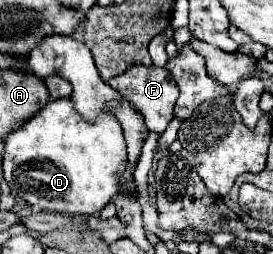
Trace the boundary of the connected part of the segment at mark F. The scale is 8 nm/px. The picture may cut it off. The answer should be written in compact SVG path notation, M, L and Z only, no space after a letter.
M134 65L130 67L126 73L110 79L110 87L114 87L126 101L130 101L132 105L136 105L138 109L142 109L142 115L146 119L146 127L158 135L162 135L166 131L166 125L170 123L170 119L174 117L174 103L178 99L178 87L172 79L172 75L156 65Z

